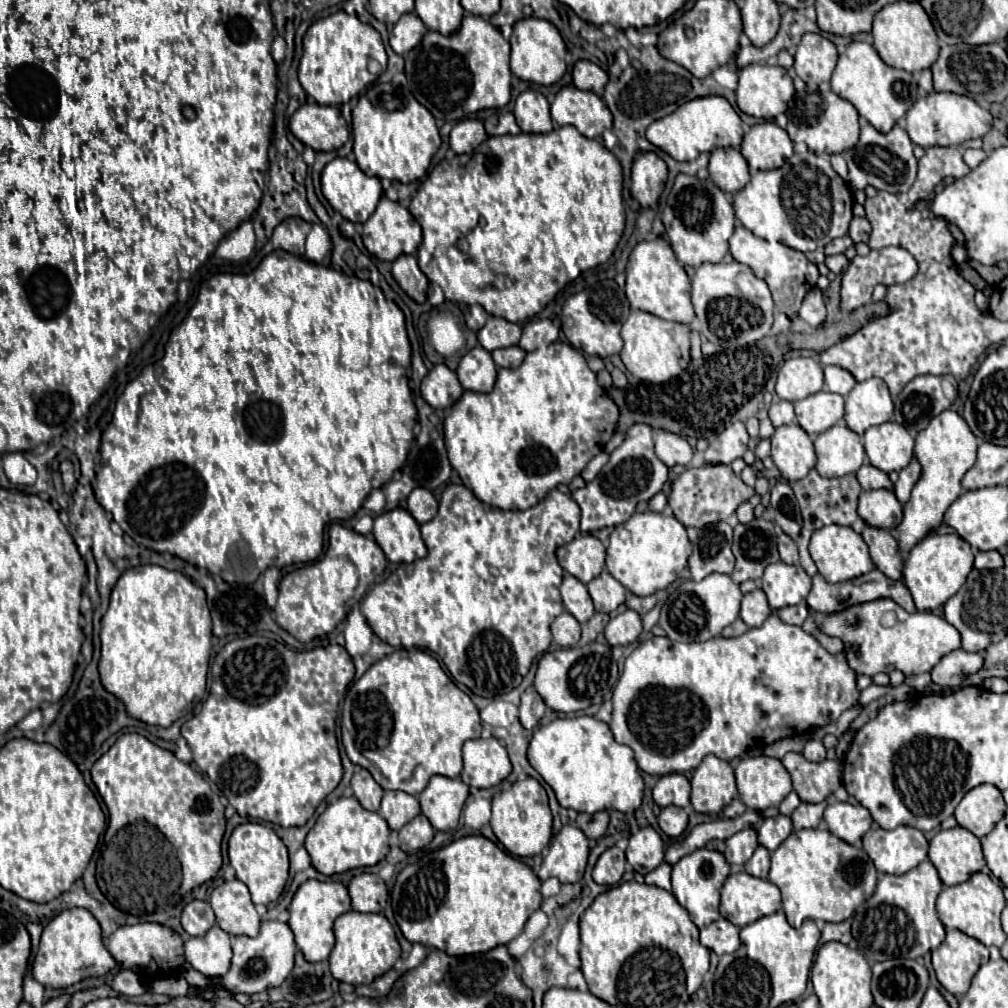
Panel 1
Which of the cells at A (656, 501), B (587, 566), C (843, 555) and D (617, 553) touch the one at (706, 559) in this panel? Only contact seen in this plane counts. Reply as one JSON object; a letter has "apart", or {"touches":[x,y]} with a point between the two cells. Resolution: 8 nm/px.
{"A":"apart","B":"apart","C":"apart","D":{"touches":[688,557]}}

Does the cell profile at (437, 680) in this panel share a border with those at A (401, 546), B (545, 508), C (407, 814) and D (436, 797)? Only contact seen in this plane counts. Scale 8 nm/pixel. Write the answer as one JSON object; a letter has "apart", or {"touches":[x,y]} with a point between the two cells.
{"A":"apart","B":{"touches":[406,648]},"C":{"touches":[401,791]},"D":{"touches":[434,775]}}

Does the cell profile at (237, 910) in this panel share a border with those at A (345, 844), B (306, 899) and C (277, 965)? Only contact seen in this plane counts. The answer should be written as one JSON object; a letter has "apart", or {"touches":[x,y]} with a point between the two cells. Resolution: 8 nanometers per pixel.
{"A":"apart","B":"apart","C":{"touches":[250,935]}}

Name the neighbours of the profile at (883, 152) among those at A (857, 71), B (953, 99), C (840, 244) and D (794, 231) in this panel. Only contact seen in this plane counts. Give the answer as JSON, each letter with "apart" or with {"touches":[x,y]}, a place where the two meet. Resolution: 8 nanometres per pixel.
{"A":{"touches":[879,130]},"B":{"touches":[907,133]},"C":"apart","D":{"touches":[848,185]}}

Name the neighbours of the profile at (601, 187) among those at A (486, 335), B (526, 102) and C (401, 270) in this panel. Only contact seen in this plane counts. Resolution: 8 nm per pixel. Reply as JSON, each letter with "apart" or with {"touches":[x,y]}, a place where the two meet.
{"A":{"touches":[505,319]},"B":{"touches":[538,133]},"C":{"touches":[421,270]}}

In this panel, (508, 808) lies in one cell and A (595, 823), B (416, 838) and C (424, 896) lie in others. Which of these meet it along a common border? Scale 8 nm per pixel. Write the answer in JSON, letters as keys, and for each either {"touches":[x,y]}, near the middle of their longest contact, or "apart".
{"A":"apart","B":"apart","C":{"touches":[512,854]}}

